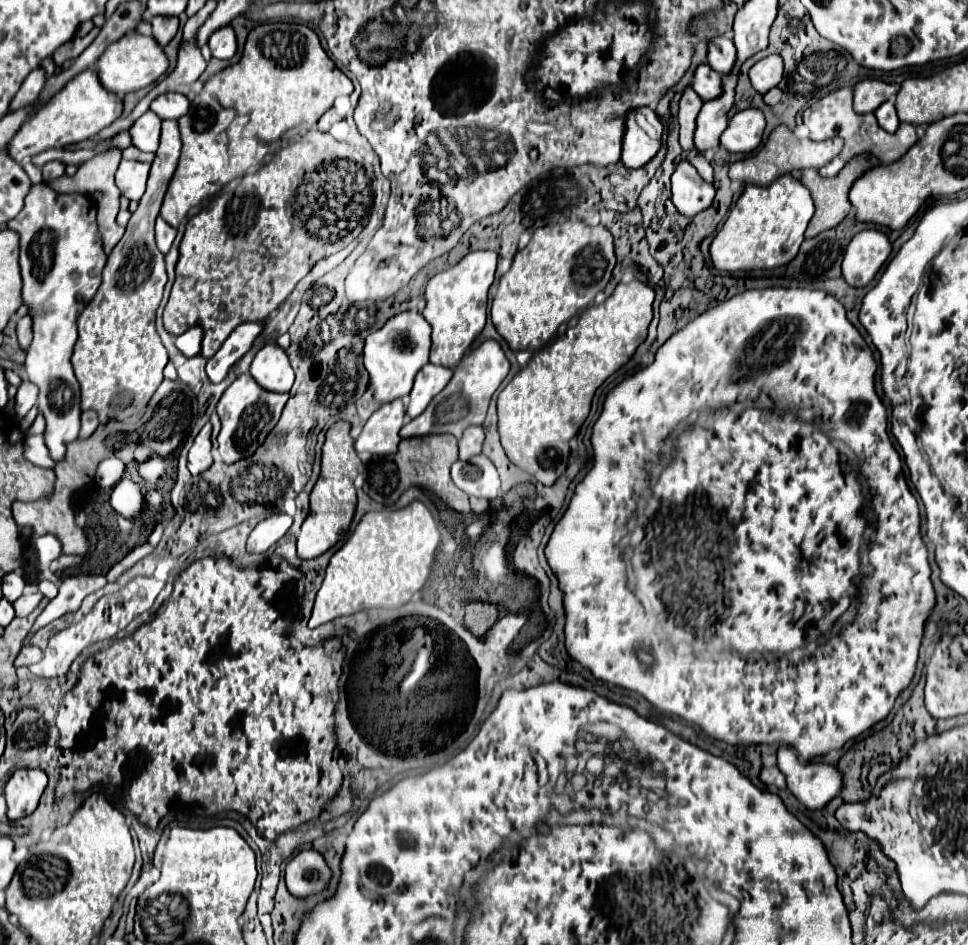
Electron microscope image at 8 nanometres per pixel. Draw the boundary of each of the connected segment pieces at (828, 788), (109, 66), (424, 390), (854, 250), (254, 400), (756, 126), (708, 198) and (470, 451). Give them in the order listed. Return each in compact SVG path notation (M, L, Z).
M790 747L778 749L778 769L786 775L788 789L808 809L822 809L842 787L842 775L832 765L802 765Z
M130 31L128 35L124 35L122 39L114 41L104 55L98 59L96 63L96 73L100 83L110 91L110 93L130 93L130 91L138 91L142 87L148 87L152 83L158 81L158 77L168 69L168 59L164 55L164 51L158 47L158 43L142 33Z
M432 363L424 365L418 371L414 389L408 395L406 421L418 417L428 407L432 397L438 395L448 385L450 377L452 377L452 369L448 369L448 367L438 367L438 365L432 365Z
M866 229L854 235L850 241L844 261L842 261L842 277L852 287L866 287L880 267L890 257L890 241L884 233L876 229Z
M242 373L220 397L218 401L218 417L222 421L222 429L218 435L218 451L226 463L234 463L252 455L260 443L264 443L266 435L278 423L280 413L288 401L288 393L270 393L262 389L248 373Z
M760 109L738 111L722 133L720 145L730 153L750 153L760 145L764 127L766 121Z
M682 159L672 173L672 203L676 209L686 215L694 217L696 213L708 209L714 199L714 187L700 179L698 171Z
M468 427L460 439L459 458L457 461L468 461L470 457L478 455L482 451L482 443L484 443L484 431L482 427Z

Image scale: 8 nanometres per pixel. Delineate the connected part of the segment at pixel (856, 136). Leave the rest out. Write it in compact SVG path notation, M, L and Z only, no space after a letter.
M848 87L832 91L826 97L818 99L814 105L810 105L804 111L804 125L810 129L810 139L814 139L814 141L830 139L830 137L836 137L836 135L840 135L844 139L844 149L830 163L826 163L820 169L822 177L834 177L852 157L856 157L860 153L872 153L882 163L892 163L892 161L900 159L918 139L916 129L910 123L900 123L896 133L888 133L878 125L874 113L868 113L868 115L854 113L854 109L852 109L852 89L848 89Z

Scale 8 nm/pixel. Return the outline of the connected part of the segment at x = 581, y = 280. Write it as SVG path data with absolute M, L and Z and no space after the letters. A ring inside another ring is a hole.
M566 221L562 225L546 225L534 231L530 243L516 253L508 273L502 275L496 297L492 301L492 323L496 331L506 339L512 351L538 351L556 333L562 323L568 323L578 309L584 309L594 301L596 293L606 287L614 269L614 245L612 233L604 225L590 227L584 221Z

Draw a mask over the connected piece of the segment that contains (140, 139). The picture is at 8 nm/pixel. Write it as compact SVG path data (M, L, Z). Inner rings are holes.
M148 111L144 113L132 127L130 127L130 137L132 137L132 145L138 147L140 151L150 151L156 153L158 149L158 139L160 139L160 123L162 119Z

